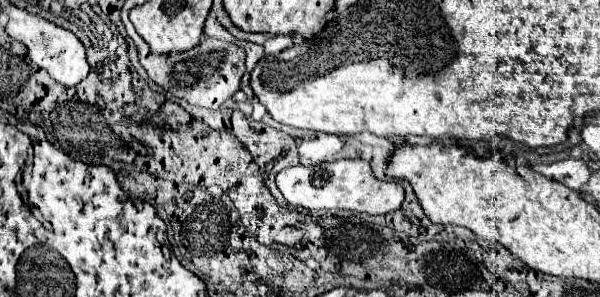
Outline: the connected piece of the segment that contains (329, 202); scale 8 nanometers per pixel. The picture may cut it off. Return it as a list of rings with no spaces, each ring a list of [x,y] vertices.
[[[361,158],[335,160],[319,166],[295,166],[277,174],[277,188],[283,198],[297,208],[329,208],[329,210],[355,210],[365,214],[389,214],[401,208],[405,194],[403,186],[395,182],[383,182],[373,176],[373,170]]]

